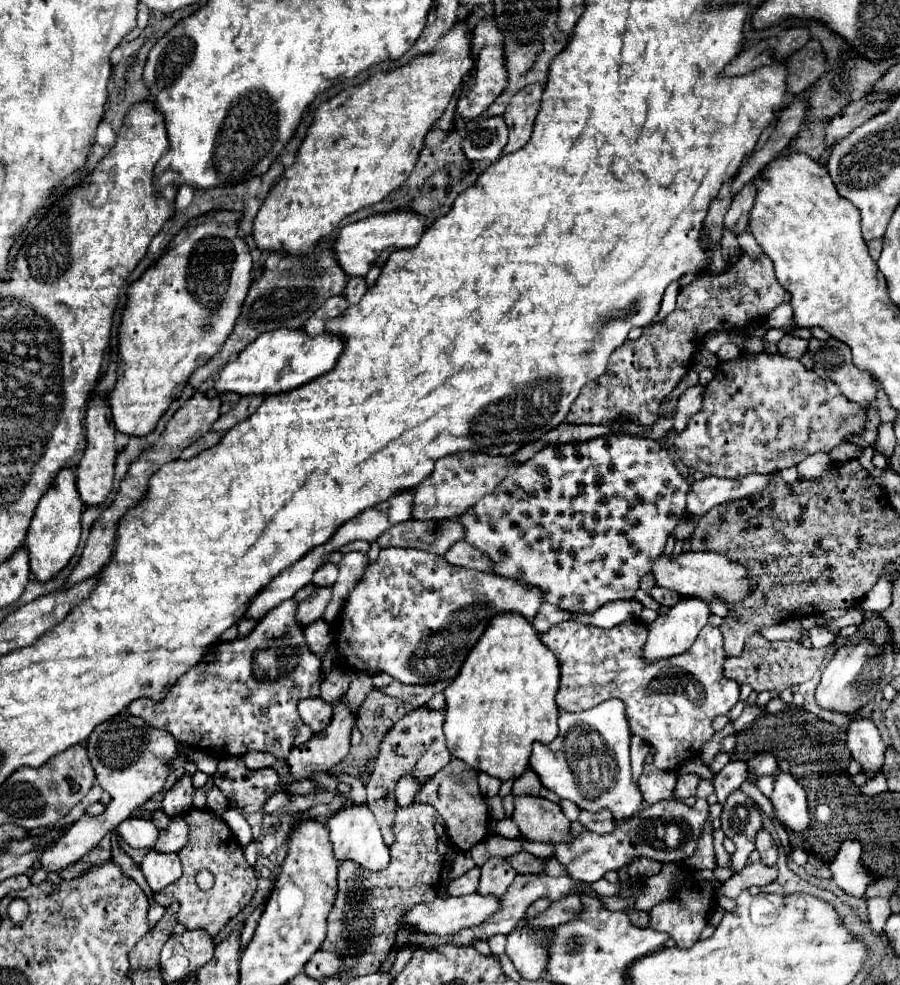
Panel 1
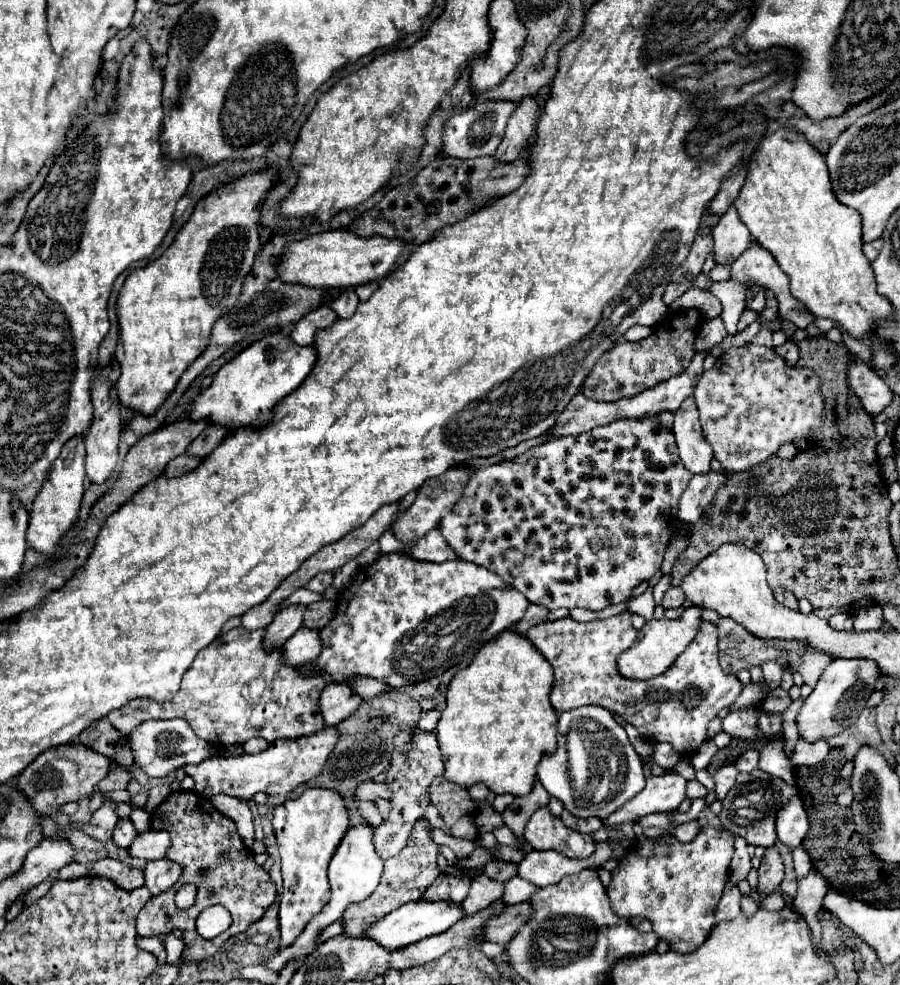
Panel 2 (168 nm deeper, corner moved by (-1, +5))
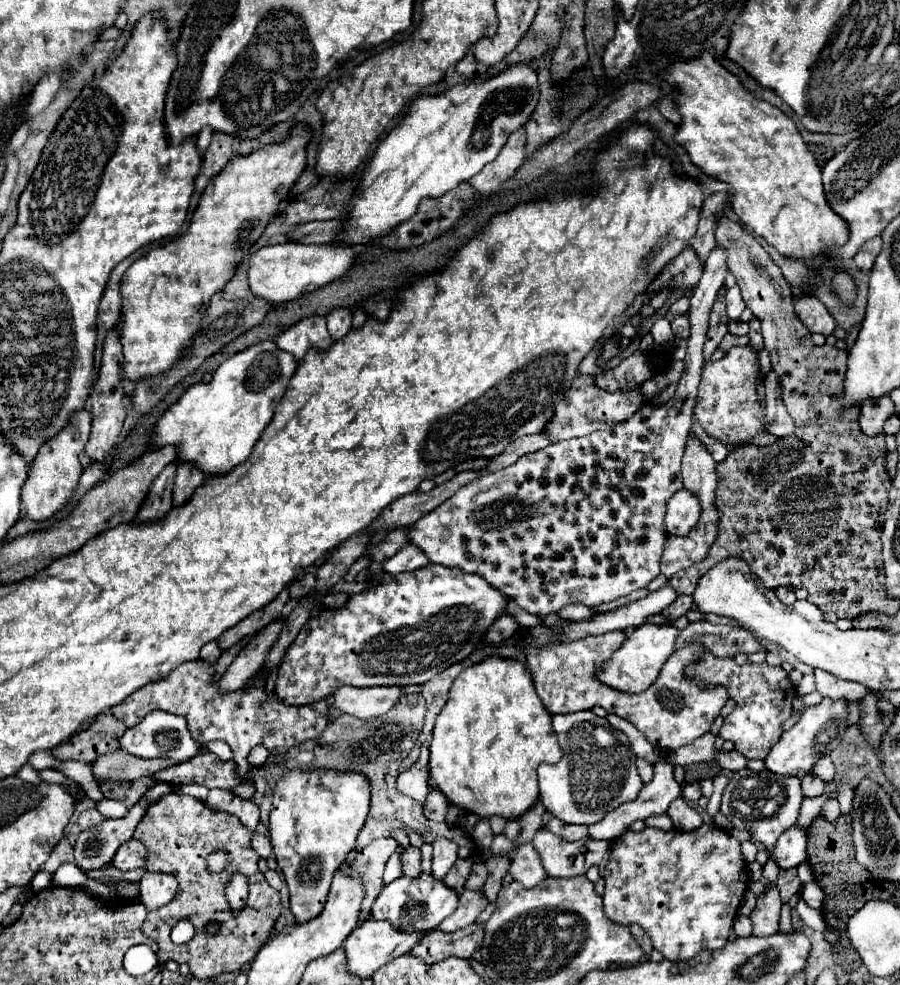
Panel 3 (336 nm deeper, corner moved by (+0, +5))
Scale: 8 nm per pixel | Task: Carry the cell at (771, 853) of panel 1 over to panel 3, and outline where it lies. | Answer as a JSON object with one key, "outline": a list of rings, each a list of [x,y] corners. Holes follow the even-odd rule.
{"outline":[[[771,886],[763,898],[757,900],[757,906],[751,914],[753,922],[753,934],[755,936],[771,936],[779,932],[779,912],[781,912],[781,900],[777,886]]]}

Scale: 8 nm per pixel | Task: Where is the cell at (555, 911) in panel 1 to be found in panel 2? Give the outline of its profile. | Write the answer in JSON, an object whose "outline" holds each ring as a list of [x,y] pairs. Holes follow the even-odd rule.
{"outline":[[[530,902],[514,904],[504,914],[488,920],[484,940],[508,944],[514,938],[514,934],[532,920],[532,916],[534,916],[534,906]]]}

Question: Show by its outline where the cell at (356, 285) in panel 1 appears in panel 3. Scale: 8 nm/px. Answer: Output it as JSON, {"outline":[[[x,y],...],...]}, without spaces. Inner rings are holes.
{"outline":[[[337,308],[331,314],[327,314],[327,330],[329,330],[333,342],[343,340],[343,336],[349,334],[351,318],[353,318],[353,314],[349,308]]]}

